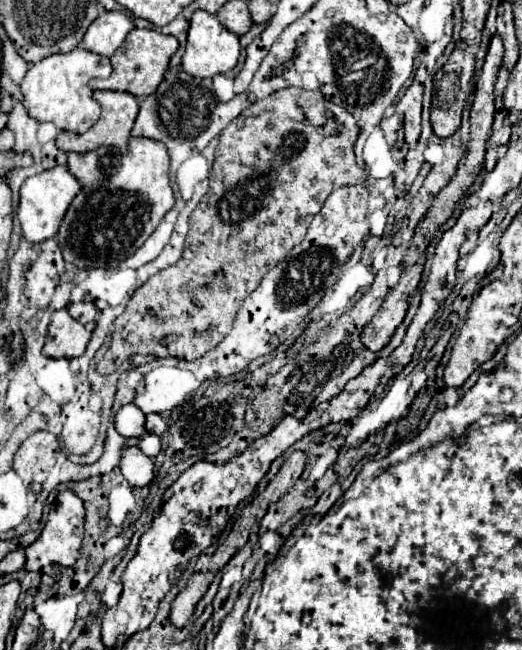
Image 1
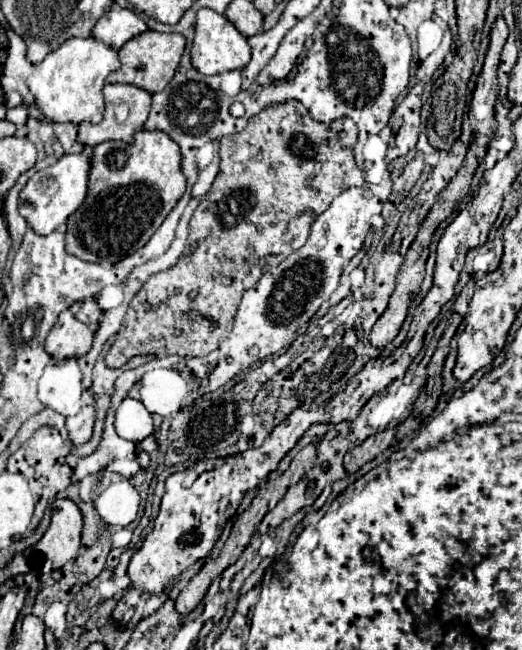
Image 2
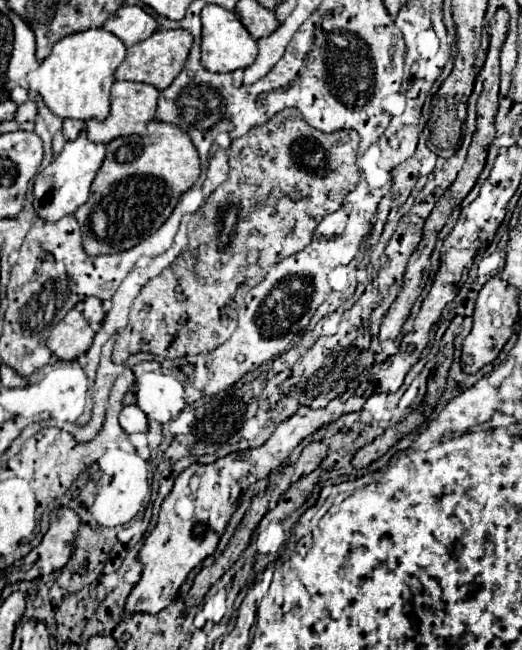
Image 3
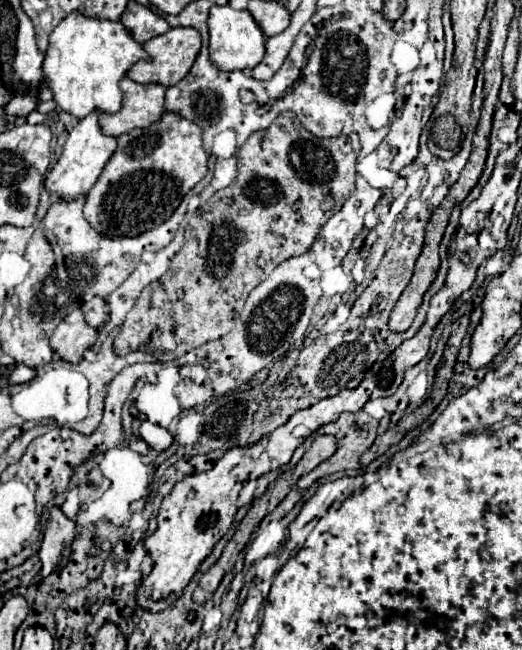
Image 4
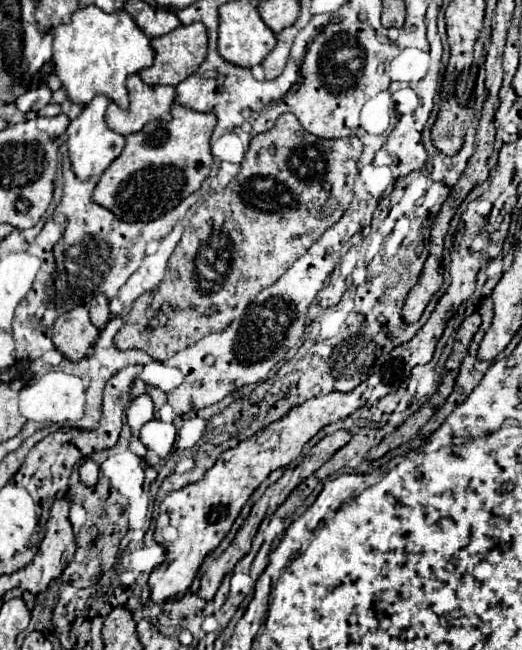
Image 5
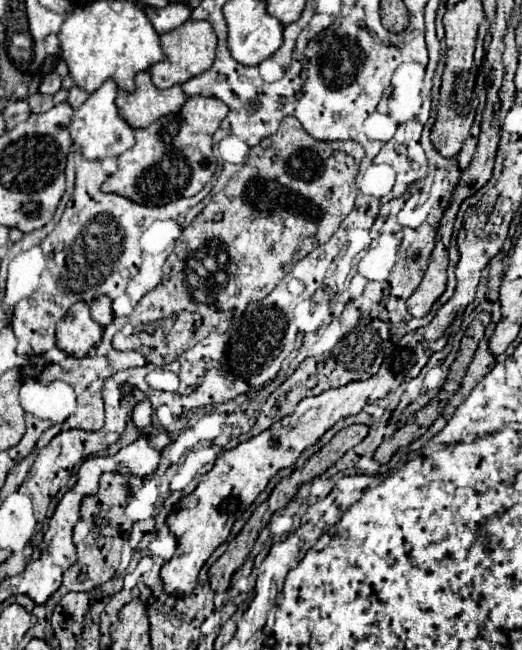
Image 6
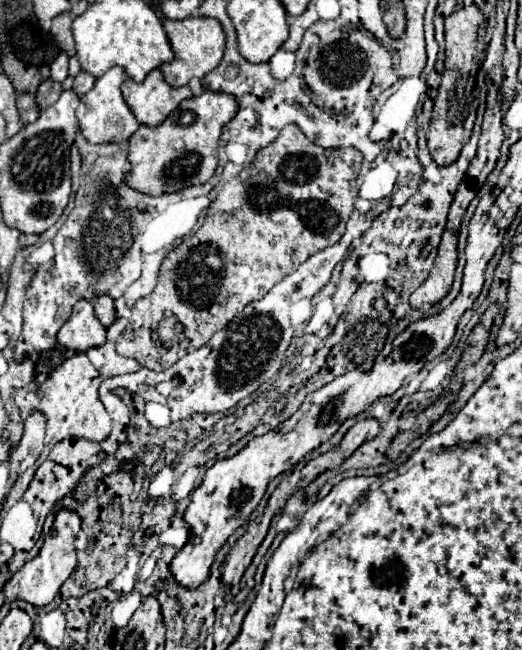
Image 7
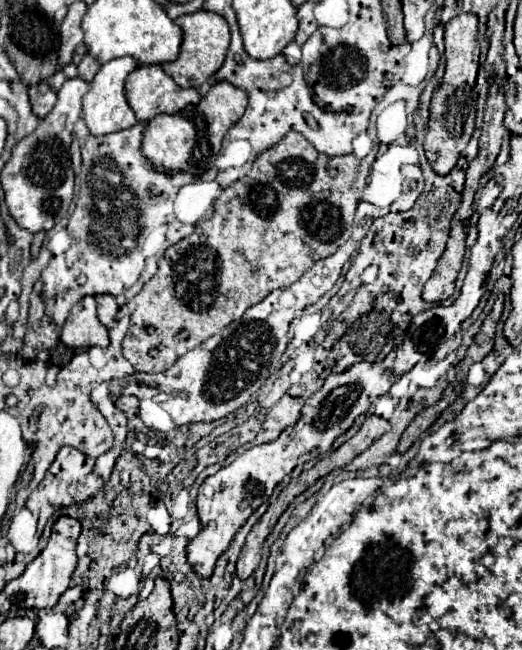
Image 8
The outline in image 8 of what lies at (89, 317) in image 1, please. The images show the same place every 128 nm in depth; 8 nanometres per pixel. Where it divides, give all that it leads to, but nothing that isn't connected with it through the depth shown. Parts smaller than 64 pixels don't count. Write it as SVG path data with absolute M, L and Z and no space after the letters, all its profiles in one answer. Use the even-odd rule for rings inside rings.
M102 294L102 296L96 296L96 302L98 302L98 318L100 318L100 322L106 328L112 328L116 324L116 318L118 318L116 298L110 296L110 294Z

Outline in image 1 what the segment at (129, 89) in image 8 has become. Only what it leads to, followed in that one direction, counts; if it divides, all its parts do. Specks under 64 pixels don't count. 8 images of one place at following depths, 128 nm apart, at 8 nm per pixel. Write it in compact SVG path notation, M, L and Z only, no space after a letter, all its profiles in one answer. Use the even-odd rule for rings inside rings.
M96 90L94 92L94 98L96 102L100 104L100 118L98 122L86 130L84 134L58 134L56 136L56 146L62 150L62 152L78 152L78 154L86 154L90 150L96 150L100 146L116 146L116 148L124 148L128 144L128 138L130 138L130 130L132 130L132 124L136 120L136 114L138 114L138 98L132 96L132 94L126 94L126 92L104 92L104 90Z

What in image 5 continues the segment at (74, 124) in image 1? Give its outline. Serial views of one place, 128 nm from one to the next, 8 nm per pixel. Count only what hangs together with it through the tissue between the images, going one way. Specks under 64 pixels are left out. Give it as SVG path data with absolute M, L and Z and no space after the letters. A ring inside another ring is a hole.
M86 6L76 10L68 24L54 28L54 72L66 90L68 100L82 108L92 102L94 96L104 94L116 102L122 110L128 108L128 90L124 80L142 68L152 66L154 50L150 38L136 26L126 10L106 14L98 6Z

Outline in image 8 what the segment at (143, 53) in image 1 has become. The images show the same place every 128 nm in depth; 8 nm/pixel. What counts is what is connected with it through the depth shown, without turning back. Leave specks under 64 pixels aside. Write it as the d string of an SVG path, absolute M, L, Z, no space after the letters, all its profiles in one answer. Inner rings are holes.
M198 10L194 14L184 14L174 20L180 30L184 30L184 38L180 44L180 56L174 62L162 64L162 70L174 78L174 82L180 88L198 88L204 84L210 76L216 74L216 70L222 66L228 46L230 46L230 30L228 24L222 16L208 12L208 10Z

